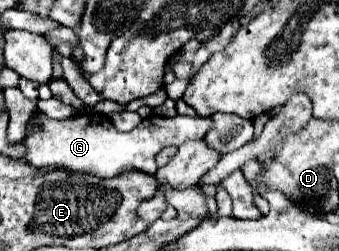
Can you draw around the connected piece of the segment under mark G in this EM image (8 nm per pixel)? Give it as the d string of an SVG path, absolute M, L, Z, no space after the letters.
M38 111L38 113L32 113L32 117L28 119L28 125L26 125L26 137L22 141L26 147L26 153L22 155L22 161L26 161L28 165L34 165L36 169L54 167L54 169L88 173L88 175L96 175L96 177L114 177L126 169L138 169L138 171L154 175L158 169L154 157L158 155L160 149L164 149L168 145L180 145L188 139L202 139L206 135L206 131L210 129L210 125L212 125L212 119L208 119L208 117L204 119L204 117L176 115L176 117L168 119L168 117L160 117L160 115L150 115L150 117L142 119L142 123L136 129L132 129L128 133L120 133L110 125L110 119L100 113L82 113L82 115L68 117L68 119L52 119L46 113Z

